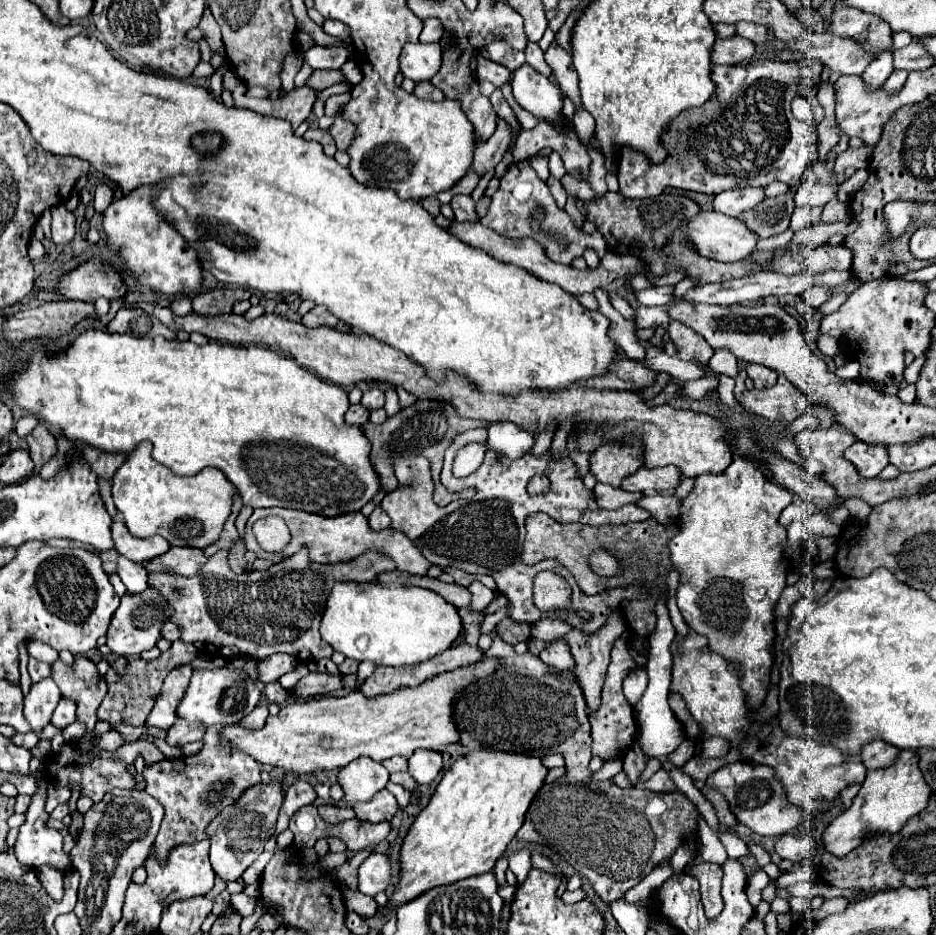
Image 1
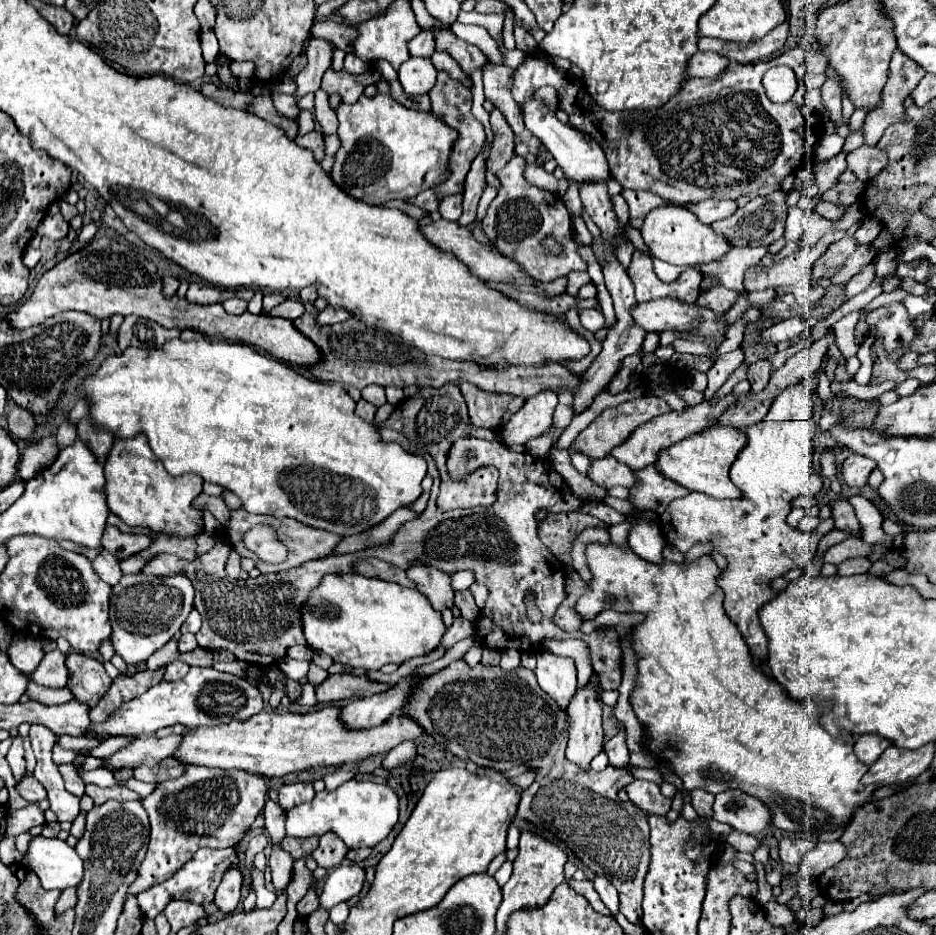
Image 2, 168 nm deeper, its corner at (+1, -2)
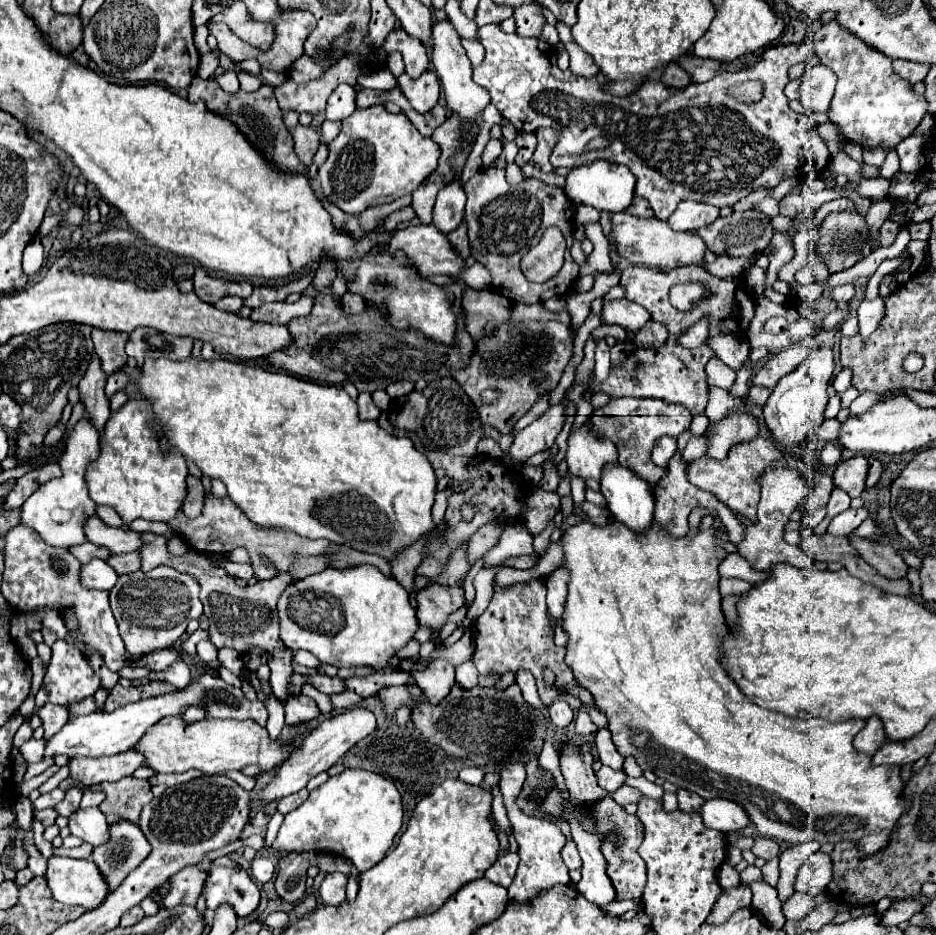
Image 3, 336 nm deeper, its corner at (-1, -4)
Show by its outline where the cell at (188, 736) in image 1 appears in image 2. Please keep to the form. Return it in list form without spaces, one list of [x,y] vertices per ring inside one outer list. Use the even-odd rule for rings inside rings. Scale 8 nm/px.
[[[184,733],[180,735],[168,735],[168,737],[154,737],[154,735],[140,735],[134,743],[130,743],[128,747],[120,749],[118,753],[110,755],[106,761],[110,767],[114,769],[122,769],[122,767],[138,767],[138,765],[156,765],[160,761],[164,761],[166,757],[172,757],[178,749],[178,745],[182,743]]]

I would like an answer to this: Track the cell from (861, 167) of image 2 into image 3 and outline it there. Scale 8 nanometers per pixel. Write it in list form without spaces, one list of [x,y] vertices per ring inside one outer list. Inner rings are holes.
[[[892,149],[888,155],[886,155],[886,161],[882,165],[882,177],[886,179],[892,179],[892,175],[896,175],[900,171],[900,163],[898,163],[898,153]]]

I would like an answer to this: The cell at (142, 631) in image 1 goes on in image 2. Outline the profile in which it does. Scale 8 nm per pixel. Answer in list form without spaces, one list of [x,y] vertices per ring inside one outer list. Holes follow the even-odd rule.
[[[144,573],[124,575],[120,583],[112,587],[110,597],[110,623],[112,623],[110,641],[114,645],[114,651],[128,665],[146,661],[154,651],[164,647],[174,637],[174,633],[178,633],[180,625],[192,611],[192,599],[194,587],[184,575],[164,579],[146,577]]]

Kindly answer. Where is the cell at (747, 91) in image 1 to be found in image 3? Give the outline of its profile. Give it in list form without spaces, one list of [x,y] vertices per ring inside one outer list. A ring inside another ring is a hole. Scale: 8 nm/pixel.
[[[490,23],[476,31],[476,39],[484,45],[486,55],[478,67],[472,67],[472,79],[488,89],[502,117],[520,133],[536,133],[542,127],[560,129],[562,137],[550,155],[554,167],[586,165],[586,161],[574,157],[574,151],[582,153],[586,143],[598,135],[610,139],[608,149],[592,151],[592,161],[624,161],[622,165],[636,175],[636,195],[650,203],[660,221],[666,221],[684,199],[730,207],[756,189],[772,189],[780,181],[794,177],[800,159],[824,159],[824,167],[828,163],[830,155],[826,143],[818,135],[812,139],[812,151],[808,149],[806,157],[802,157],[802,135],[816,131],[812,127],[800,127],[800,121],[806,125],[808,117],[794,113],[782,93],[788,83],[788,69],[806,61],[812,53],[812,47],[806,43],[772,47],[752,69],[740,73],[722,71],[706,83],[690,83],[684,89],[672,89],[664,87],[660,81],[644,81],[632,95],[616,97],[604,91],[608,83],[606,75],[578,77],[572,71],[558,69],[556,51],[550,51],[548,43],[540,43],[534,37],[520,39],[518,35],[506,35],[500,31],[500,25]],[[748,79],[764,83],[764,99],[756,103],[756,107],[736,103],[726,95],[728,85]],[[548,111],[582,115],[580,121],[592,123],[574,139],[570,131],[566,131],[568,127],[562,127]]]

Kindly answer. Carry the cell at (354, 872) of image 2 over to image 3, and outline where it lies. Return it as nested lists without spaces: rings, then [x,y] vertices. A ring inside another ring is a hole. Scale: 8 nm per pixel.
[[[326,873],[324,881],[320,883],[318,895],[324,905],[340,905],[344,901],[346,889],[346,875],[344,873]]]

